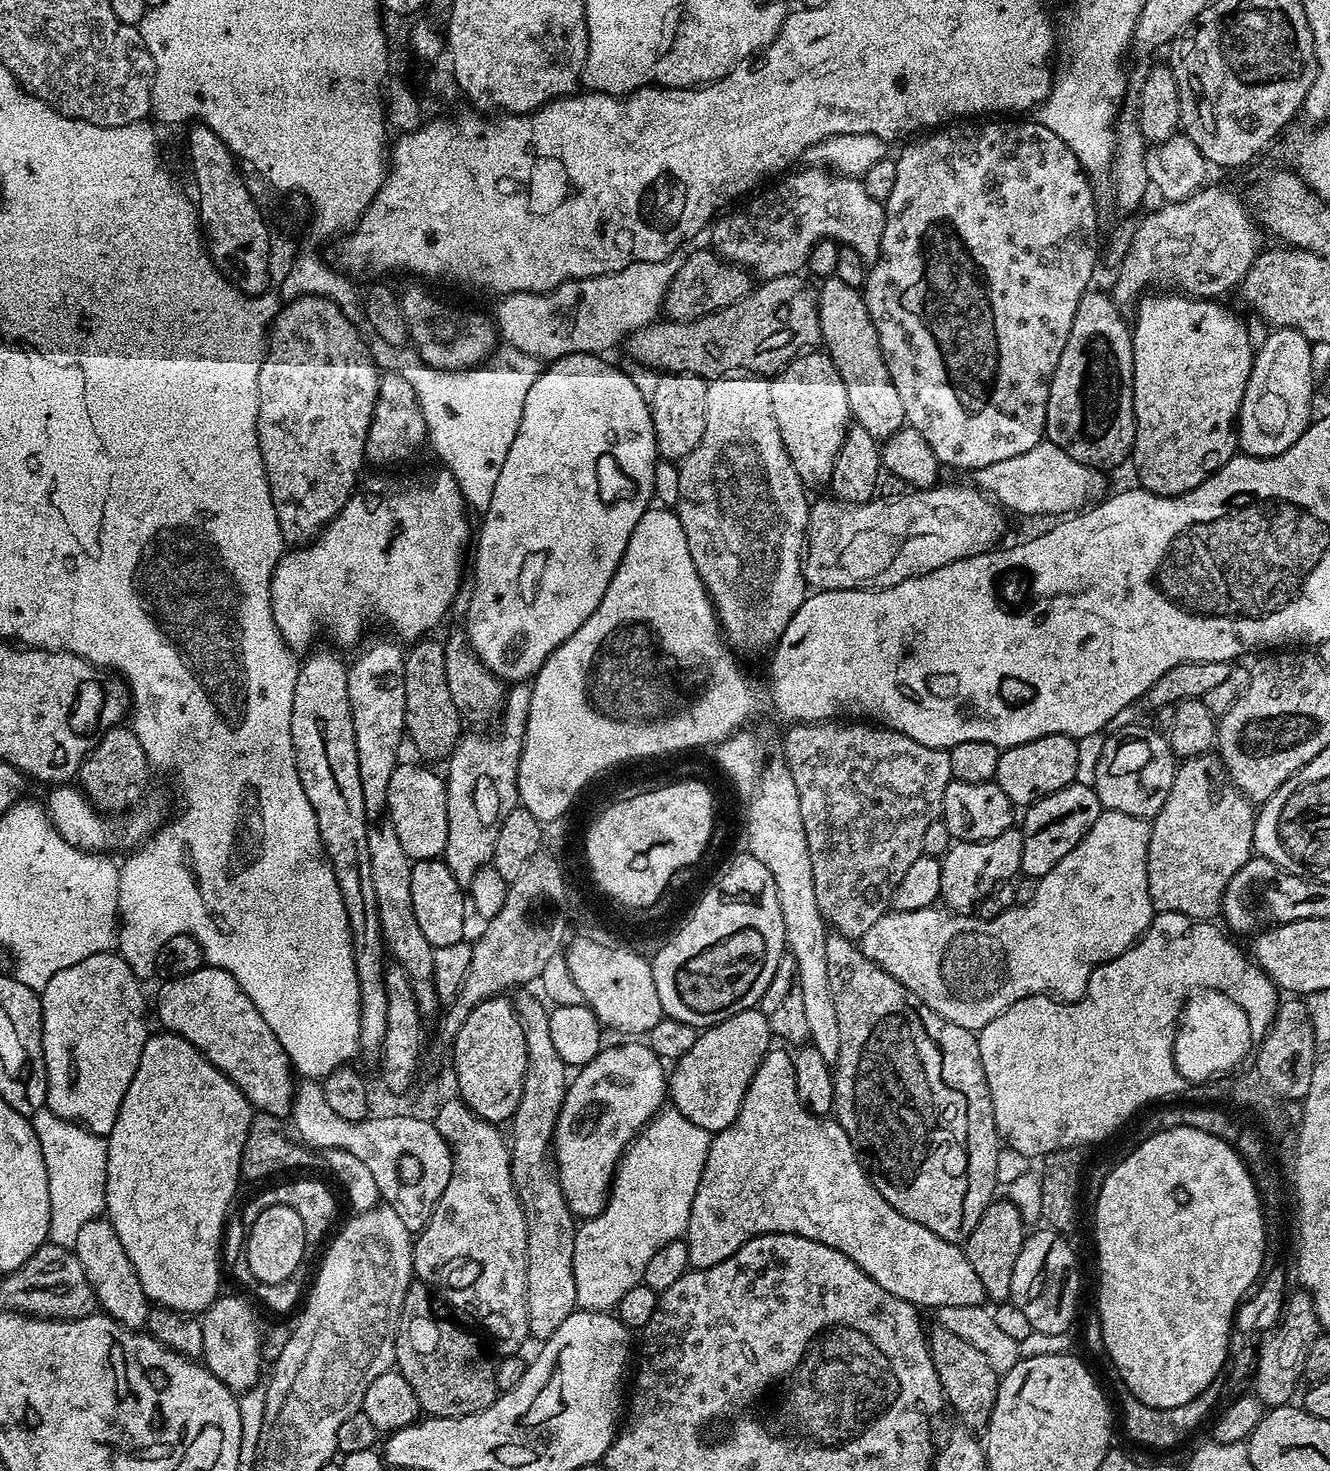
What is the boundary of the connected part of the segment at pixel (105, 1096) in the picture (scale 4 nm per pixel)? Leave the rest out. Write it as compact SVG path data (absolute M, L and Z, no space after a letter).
M115 951L99 952L98 954L90 954L90 958L82 958L82 962L74 962L74 966L66 966L66 970L58 970L58 974L54 974L54 978L50 978L50 982L46 982L44 988L39 989L38 995L40 997L40 1005L42 1006L42 1050L44 1051L44 1065L46 1066L46 1078L48 1079L48 1103L46 1105L47 1111L54 1113L56 1116L63 1116L66 1120L73 1120L75 1124L80 1124L83 1128L89 1128L96 1136L108 1137L114 1130L114 1122L118 1118L118 1110L122 1106L122 1098L126 1098L126 1090L130 1086L130 1082L134 1078L134 1070L138 1070L138 1062L142 1058L142 1050L146 1046L150 1035L148 1029L148 1012L150 1016L150 1008L144 1005L144 988L141 977L136 975L136 971L126 961L123 955L117 954Z

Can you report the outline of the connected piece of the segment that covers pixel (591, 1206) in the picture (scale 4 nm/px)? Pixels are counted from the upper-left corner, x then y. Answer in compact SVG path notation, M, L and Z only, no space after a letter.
M624 1042L628 1044L616 1044L613 1048L605 1047L592 1059L590 1066L584 1066L579 1069L580 1072L571 1077L568 1092L564 1095L562 1102L562 1110L558 1114L558 1122L554 1130L554 1138L552 1139L552 1151L554 1153L554 1167L556 1170L556 1177L560 1180L562 1186L562 1194L566 1198L566 1202L570 1206L572 1215L577 1218L591 1218L604 1211L608 1205L608 1198L612 1190L612 1182L616 1179L616 1169L620 1167L620 1157L623 1156L629 1144L635 1140L637 1134L645 1128L652 1117L665 1107L666 1097L668 1096L668 1076L666 1075L665 1061L654 1054L654 1050L649 1048L644 1042Z

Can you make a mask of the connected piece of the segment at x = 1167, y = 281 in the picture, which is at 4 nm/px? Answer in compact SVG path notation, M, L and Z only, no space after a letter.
M1209 183L1194 193L1188 200L1177 203L1161 203L1144 221L1136 225L1136 233L1130 242L1130 250L1126 253L1119 271L1115 273L1116 285L1110 288L1111 295L1117 301L1141 299L1145 290L1152 290L1157 284L1160 290L1179 290L1185 296L1197 298L1224 298L1228 291L1235 289L1244 280L1245 274L1252 268L1262 245L1256 237L1257 221L1253 213L1228 188L1219 188Z

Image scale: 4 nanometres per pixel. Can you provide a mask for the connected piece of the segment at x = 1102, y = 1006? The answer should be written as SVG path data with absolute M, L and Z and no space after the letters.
M1164 914L1153 919L1150 927L1144 931L1144 935L1136 941L1132 947L1127 948L1121 956L1114 958L1110 962L1100 964L1090 974L1088 983L1088 993L1081 1000L1065 1002L1057 1000L1051 996L1031 996L1022 998L1014 1002L994 1022L990 1022L978 1033L978 1050L982 1058L982 1070L986 1074L986 1082L990 1090L990 1098L994 1106L994 1122L996 1131L999 1132L1001 1141L1007 1147L1018 1150L1018 1154L1026 1154L1030 1158L1046 1158L1051 1152L1057 1152L1063 1148L1083 1149L1083 1144L1100 1144L1103 1140L1108 1140L1139 1108L1147 1109L1151 1100L1160 1100L1163 1096L1172 1096L1175 1092L1180 1092L1186 1088L1186 1081L1180 1076L1179 1070L1175 1066L1175 1036L1177 1025L1180 1022L1181 1008L1186 998L1193 990L1208 989L1210 991L1221 992L1222 995L1229 996L1238 1006L1247 1009L1250 1022L1250 1034L1253 1041L1260 1042L1268 1032L1268 1028L1275 1018L1276 1010L1279 1007L1282 996L1278 991L1276 983L1264 973L1262 969L1252 959L1247 951L1244 952L1231 940L1231 935L1223 936L1216 929L1217 925L1203 920L1191 920L1189 916L1177 918L1172 914Z

